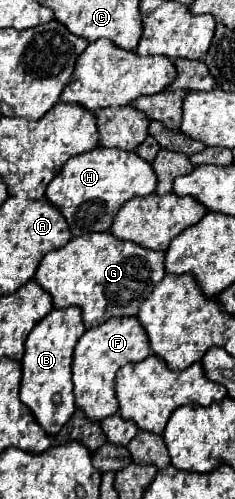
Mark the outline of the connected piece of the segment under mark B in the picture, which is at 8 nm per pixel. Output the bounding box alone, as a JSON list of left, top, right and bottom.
[20,308,84,434]

